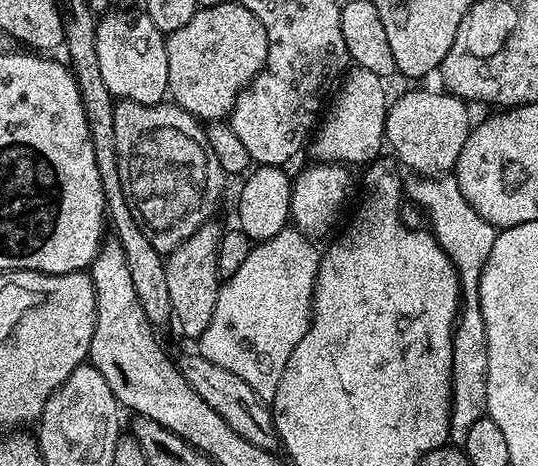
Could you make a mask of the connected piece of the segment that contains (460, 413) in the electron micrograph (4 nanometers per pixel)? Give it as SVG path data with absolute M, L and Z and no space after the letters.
M444 174L442 176L432 176L430 178L411 178L411 181L406 181L405 192L408 197L412 196L421 207L427 208L427 216L431 219L431 225L429 225L429 231L432 236L435 237L437 243L439 243L445 250L445 254L453 262L453 266L459 271L459 287L461 289L461 296L466 303L459 309L459 315L457 317L457 323L453 333L453 374L451 375L451 435L449 437L450 443L455 446L462 446L465 442L465 437L469 435L471 427L478 422L481 417L487 415L487 339L485 338L485 322L481 318L481 310L479 309L479 283L481 282L481 274L483 273L483 267L485 262L489 258L489 250L493 250L493 242L497 235L497 229L494 228L489 222L485 222L485 218L481 218L481 214L477 214L477 210L473 210L473 206L469 206L469 202L465 202L465 194L461 194L461 186L457 186L454 175Z

